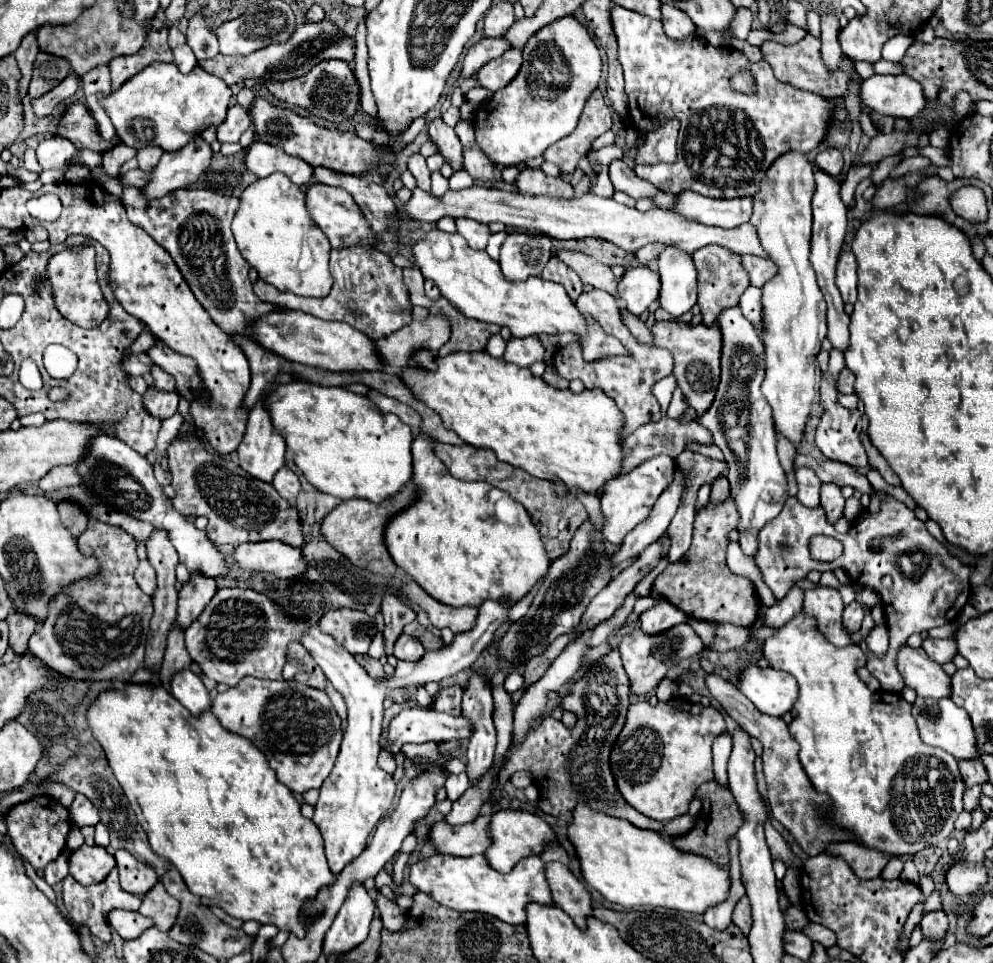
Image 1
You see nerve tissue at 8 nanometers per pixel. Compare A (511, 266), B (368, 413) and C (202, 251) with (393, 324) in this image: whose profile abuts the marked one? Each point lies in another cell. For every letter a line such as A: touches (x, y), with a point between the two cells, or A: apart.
A: apart
B: apart
C: touches (266, 301)

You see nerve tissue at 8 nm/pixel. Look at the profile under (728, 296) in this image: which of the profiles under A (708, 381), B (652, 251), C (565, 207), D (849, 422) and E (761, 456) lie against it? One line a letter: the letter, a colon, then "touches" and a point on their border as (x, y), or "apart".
A: touches (707, 324)
B: apart
C: touches (718, 244)
D: apart
E: touches (723, 311)

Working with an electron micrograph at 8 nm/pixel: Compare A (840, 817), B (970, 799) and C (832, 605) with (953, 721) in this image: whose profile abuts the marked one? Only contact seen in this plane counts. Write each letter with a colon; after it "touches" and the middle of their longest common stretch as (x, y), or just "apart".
A: touches (925, 742)
B: apart
C: apart

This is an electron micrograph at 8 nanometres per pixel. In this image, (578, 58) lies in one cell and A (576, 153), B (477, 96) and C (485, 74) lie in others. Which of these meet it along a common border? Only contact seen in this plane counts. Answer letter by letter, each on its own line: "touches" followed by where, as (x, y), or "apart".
A: touches (576, 125)
B: touches (486, 101)
C: touches (516, 75)

